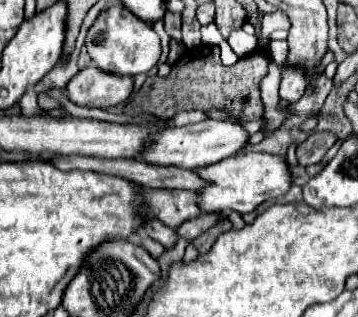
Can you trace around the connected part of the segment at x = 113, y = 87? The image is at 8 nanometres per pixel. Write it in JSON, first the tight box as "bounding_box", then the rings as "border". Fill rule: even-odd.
{"bounding_box":[66,66,132,108],"border":[[[86,66],[66,86],[68,100],[84,108],[110,108],[124,102],[132,92],[130,76],[102,72],[98,66]]]}

